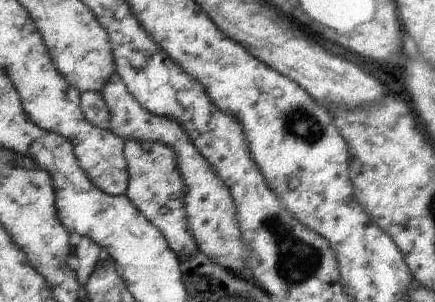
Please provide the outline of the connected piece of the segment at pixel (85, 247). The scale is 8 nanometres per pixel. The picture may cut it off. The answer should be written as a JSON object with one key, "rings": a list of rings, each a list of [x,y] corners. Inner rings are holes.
{"rings":[[[82,236],[79,244],[73,247],[73,261],[75,265],[75,278],[81,286],[87,284],[89,276],[93,274],[95,265],[99,260],[109,258],[107,251],[97,246],[91,237]]]}

